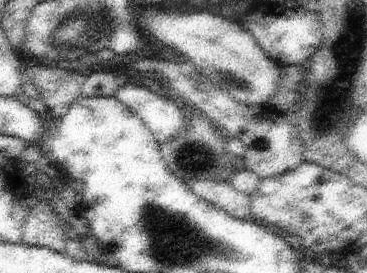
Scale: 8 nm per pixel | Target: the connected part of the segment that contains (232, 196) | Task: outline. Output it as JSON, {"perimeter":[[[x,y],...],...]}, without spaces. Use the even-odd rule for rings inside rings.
{"perimeter":[[[196,180],[189,189],[198,197],[228,212],[232,217],[258,221],[253,214],[251,197],[236,191],[229,181]]]}

